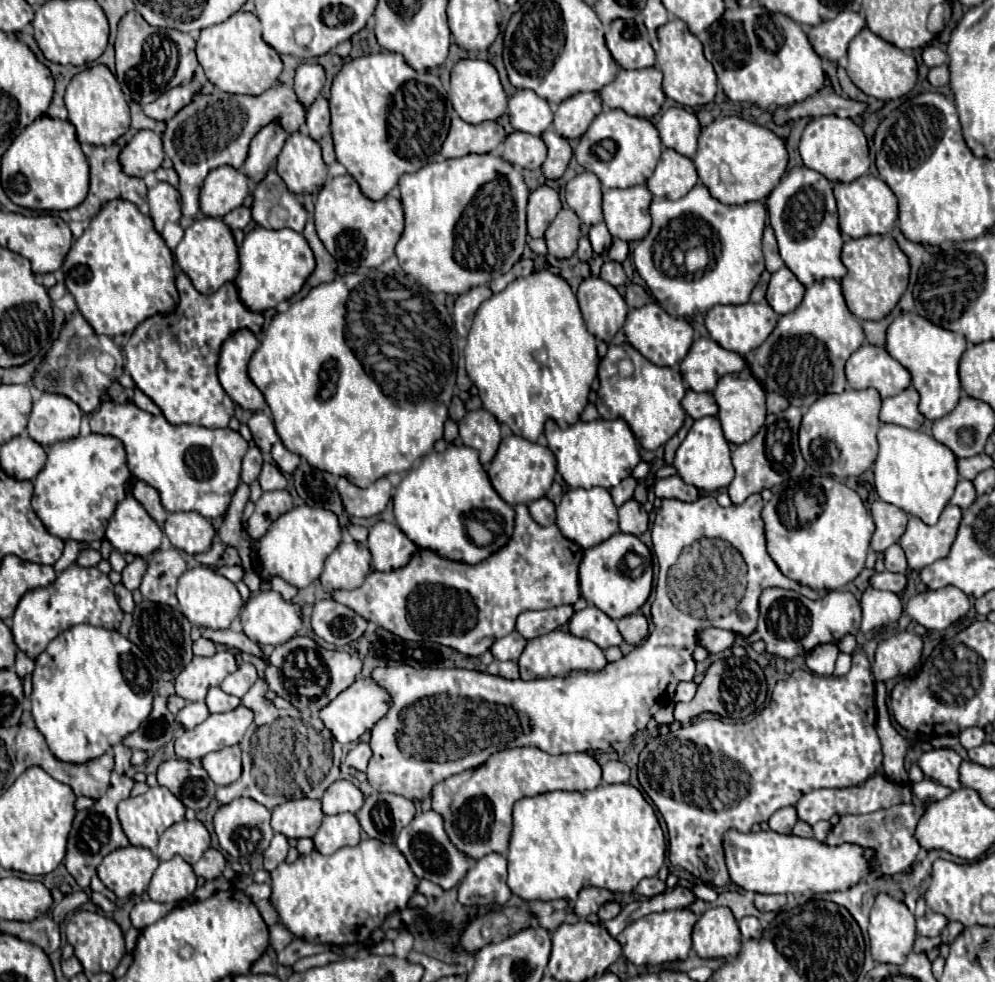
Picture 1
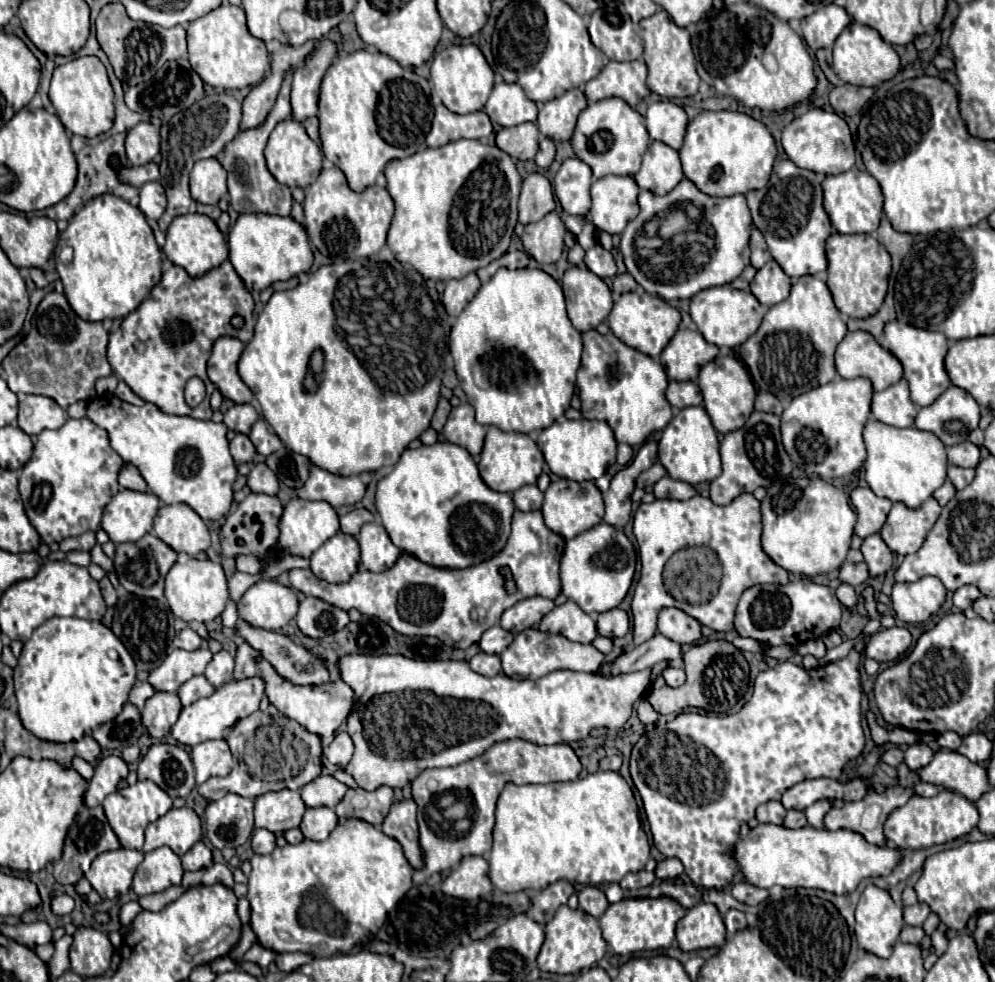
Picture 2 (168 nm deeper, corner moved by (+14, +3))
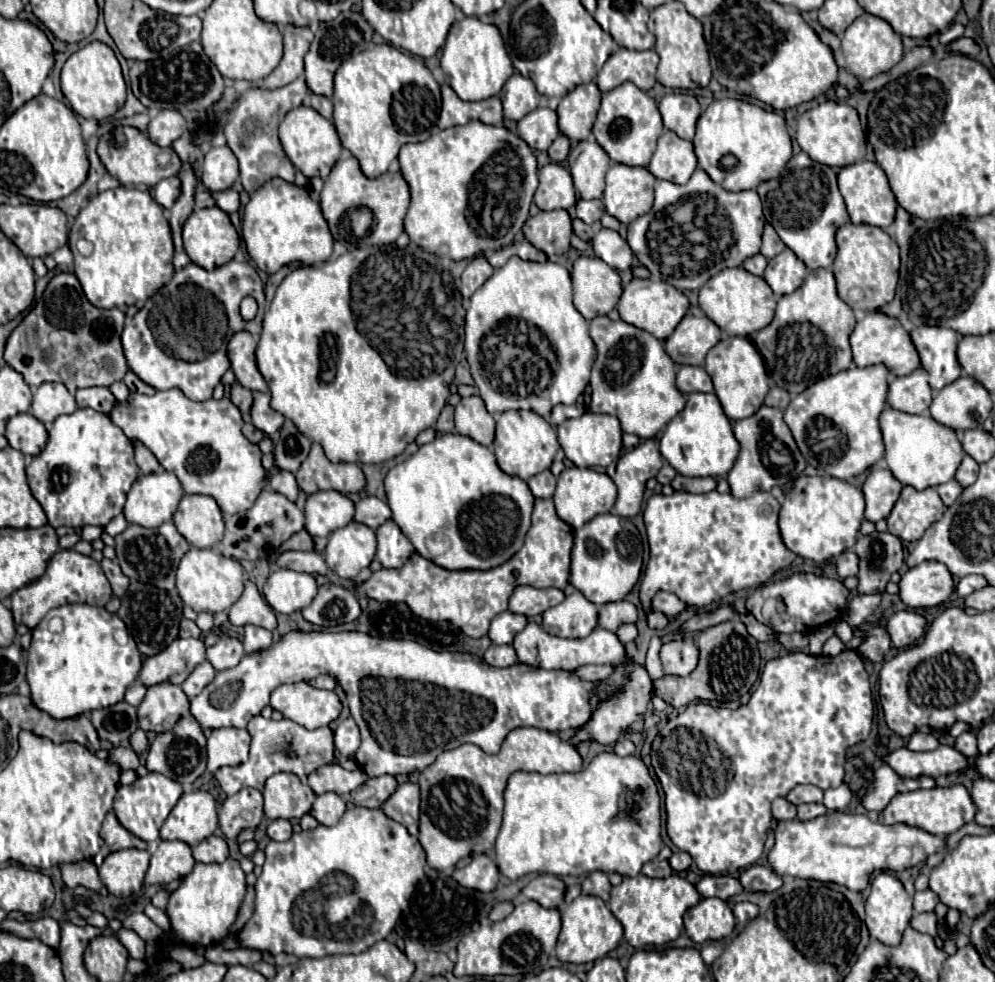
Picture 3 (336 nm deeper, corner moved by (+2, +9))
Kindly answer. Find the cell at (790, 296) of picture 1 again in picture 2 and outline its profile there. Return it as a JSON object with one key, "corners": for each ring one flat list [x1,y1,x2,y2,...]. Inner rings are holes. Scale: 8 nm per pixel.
{"corners":[[769,260,763,268,759,268,751,282,751,292,763,306,779,304,781,300,785,300,785,296,789,296,789,290,791,278,785,276,775,260]]}

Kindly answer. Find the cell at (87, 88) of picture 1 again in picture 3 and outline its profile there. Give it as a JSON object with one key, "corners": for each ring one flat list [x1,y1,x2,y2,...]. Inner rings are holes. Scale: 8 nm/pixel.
{"corners":[[89,42,87,46,83,46,67,58,61,70,61,90,69,100,73,112,77,112,83,118,95,120,103,120,115,114,125,104,127,94,119,60,115,58,115,52,103,42]]}

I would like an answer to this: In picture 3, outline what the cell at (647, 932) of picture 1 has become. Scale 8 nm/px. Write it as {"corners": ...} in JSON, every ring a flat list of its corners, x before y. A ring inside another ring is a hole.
{"corners":[[643,874,629,878,623,876,619,886,611,888,609,910,623,924,625,940,635,946,661,946,675,940,683,930,683,914,701,900,697,888,685,878,673,874,669,878,647,878]]}

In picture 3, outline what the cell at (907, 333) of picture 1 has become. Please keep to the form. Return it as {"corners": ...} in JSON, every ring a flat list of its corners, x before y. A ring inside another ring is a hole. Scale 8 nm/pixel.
{"corners":[[919,326,911,330,911,338,921,356,921,366,929,372,933,390,941,390,941,386,947,386,961,376,961,366,955,356,957,332,939,326]]}

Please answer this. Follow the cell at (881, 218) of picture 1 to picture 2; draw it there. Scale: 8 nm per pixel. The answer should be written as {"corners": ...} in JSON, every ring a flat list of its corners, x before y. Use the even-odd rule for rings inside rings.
{"corners":[[851,168,849,172,827,176,823,180,823,206,831,218,833,228,839,234,871,234,879,228,879,220,883,214,883,194,877,180,869,172,861,172]]}

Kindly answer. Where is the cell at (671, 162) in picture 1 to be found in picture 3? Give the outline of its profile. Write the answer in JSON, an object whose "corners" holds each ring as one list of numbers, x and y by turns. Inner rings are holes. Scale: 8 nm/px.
{"corners":[[667,130,657,142,657,150,653,152,649,172,655,178,685,184,695,168,697,156,693,152,693,144]]}

